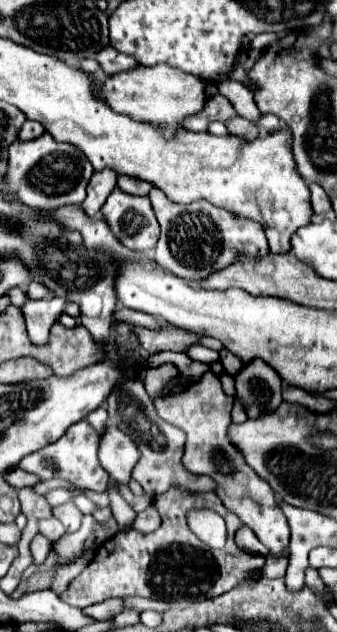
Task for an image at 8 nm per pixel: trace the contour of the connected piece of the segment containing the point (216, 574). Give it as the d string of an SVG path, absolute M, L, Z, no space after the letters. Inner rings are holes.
M171 488L155 498L157 512L161 514L161 526L151 534L139 534L133 530L121 530L107 542L99 546L89 566L71 582L69 590L61 594L61 598L75 606L85 608L107 598L121 598L121 596L143 596L151 600L163 602L201 602L215 598L223 592L235 588L243 578L247 578L249 570L263 568L265 558L257 554L249 554L237 548L233 536L243 526L241 520L225 510L221 500L213 492L187 492L183 488ZM191 508L211 508L219 512L227 522L227 544L221 550L211 550L205 546L187 526L185 514Z

